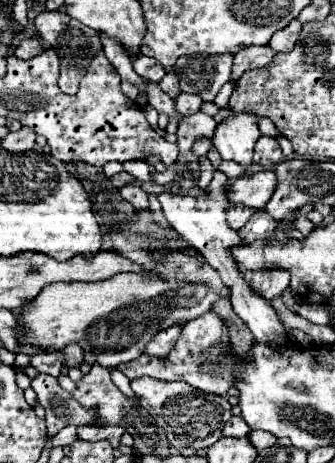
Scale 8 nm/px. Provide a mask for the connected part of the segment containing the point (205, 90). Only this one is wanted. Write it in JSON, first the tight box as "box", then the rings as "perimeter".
{"box":[171,54,233,102],"perimeter":[[[221,54],[221,56],[181,56],[175,66],[171,66],[171,72],[177,74],[181,92],[191,92],[201,96],[203,100],[213,102],[219,88],[231,80],[231,66],[233,56]]]}

